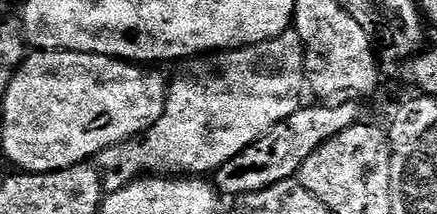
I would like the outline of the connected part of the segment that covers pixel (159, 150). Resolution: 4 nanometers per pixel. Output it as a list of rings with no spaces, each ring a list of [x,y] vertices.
[[[286,33],[270,43],[227,51],[214,59],[217,59],[214,63],[198,62],[201,64],[197,67],[197,75],[178,81],[177,92],[174,95],[172,92],[166,102],[163,117],[159,117],[139,141],[126,141],[101,152],[99,163],[102,163],[103,183],[110,192],[142,177],[208,176],[303,106],[301,98],[307,95],[305,49],[296,34]]]

